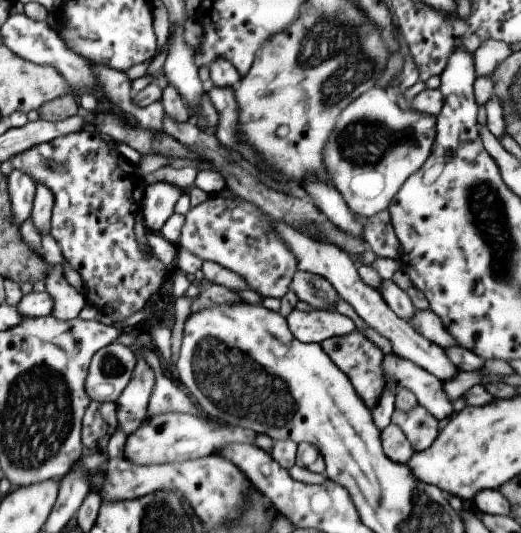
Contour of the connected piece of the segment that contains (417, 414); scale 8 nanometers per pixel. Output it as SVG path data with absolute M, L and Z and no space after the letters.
M419 405L412 407L406 413L394 409L390 416L390 423L402 431L414 452L430 447L438 436L441 426L441 423Z

